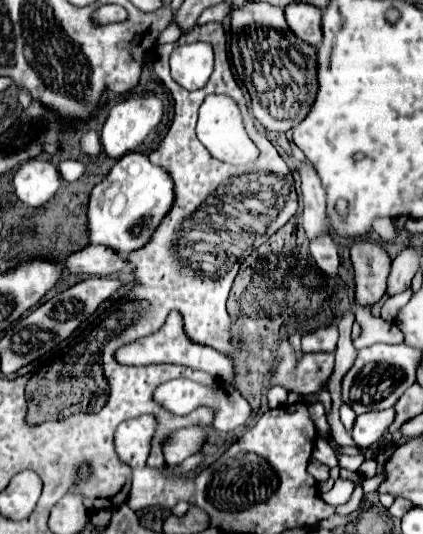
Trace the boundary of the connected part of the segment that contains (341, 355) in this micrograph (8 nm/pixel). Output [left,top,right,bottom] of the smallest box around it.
[330,310,356,416]

